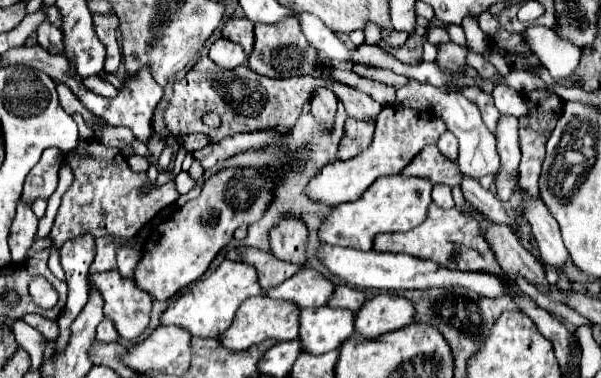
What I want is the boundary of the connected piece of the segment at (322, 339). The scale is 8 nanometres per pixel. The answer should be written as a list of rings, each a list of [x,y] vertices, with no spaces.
[[[304,308],[300,312],[298,342],[302,352],[324,354],[336,350],[354,334],[354,314],[340,308]]]

